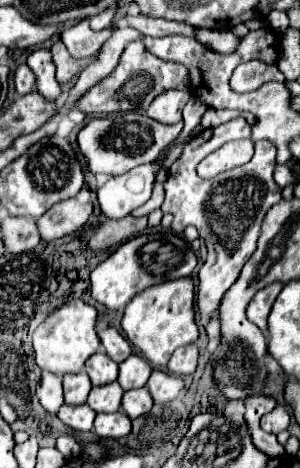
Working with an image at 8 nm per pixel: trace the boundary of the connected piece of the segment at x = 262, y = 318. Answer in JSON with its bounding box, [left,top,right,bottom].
[248,283,282,333]

